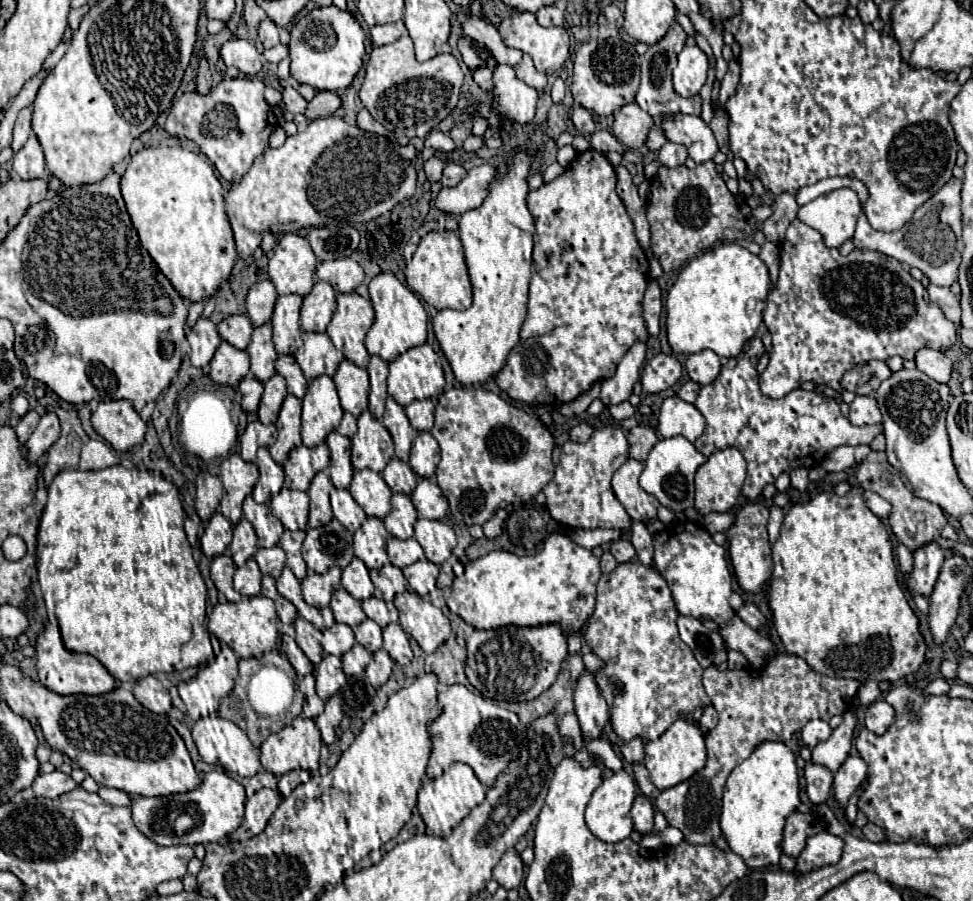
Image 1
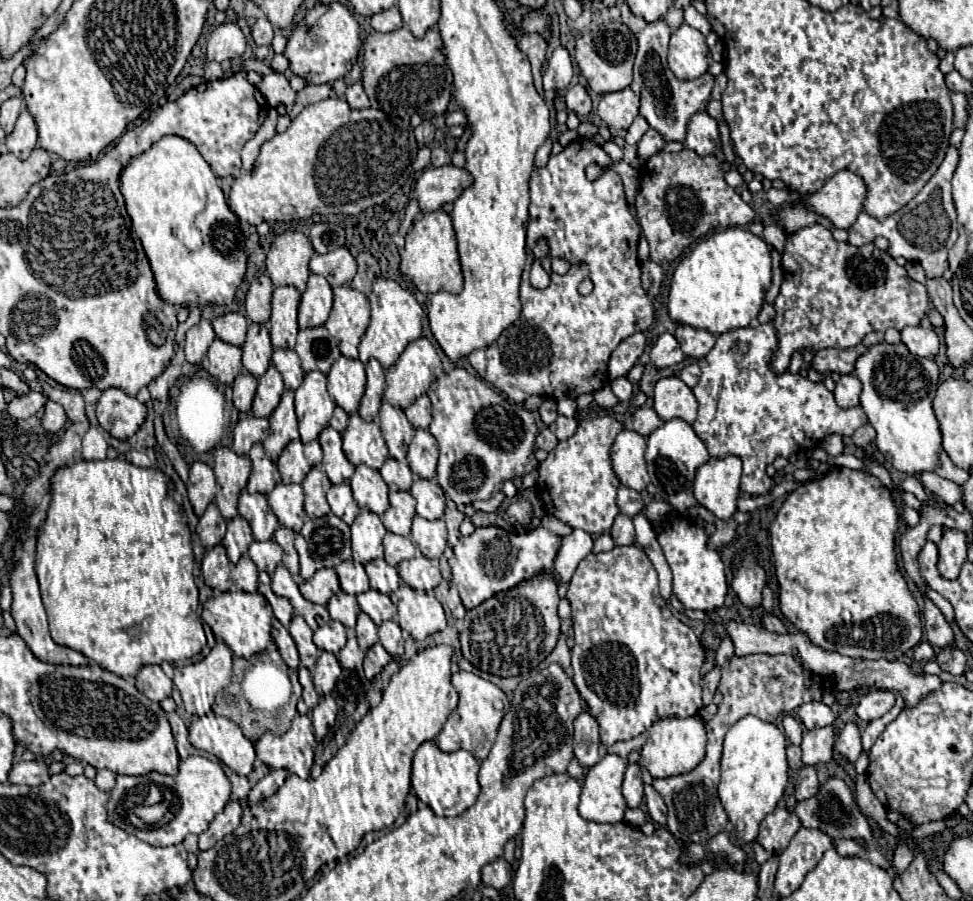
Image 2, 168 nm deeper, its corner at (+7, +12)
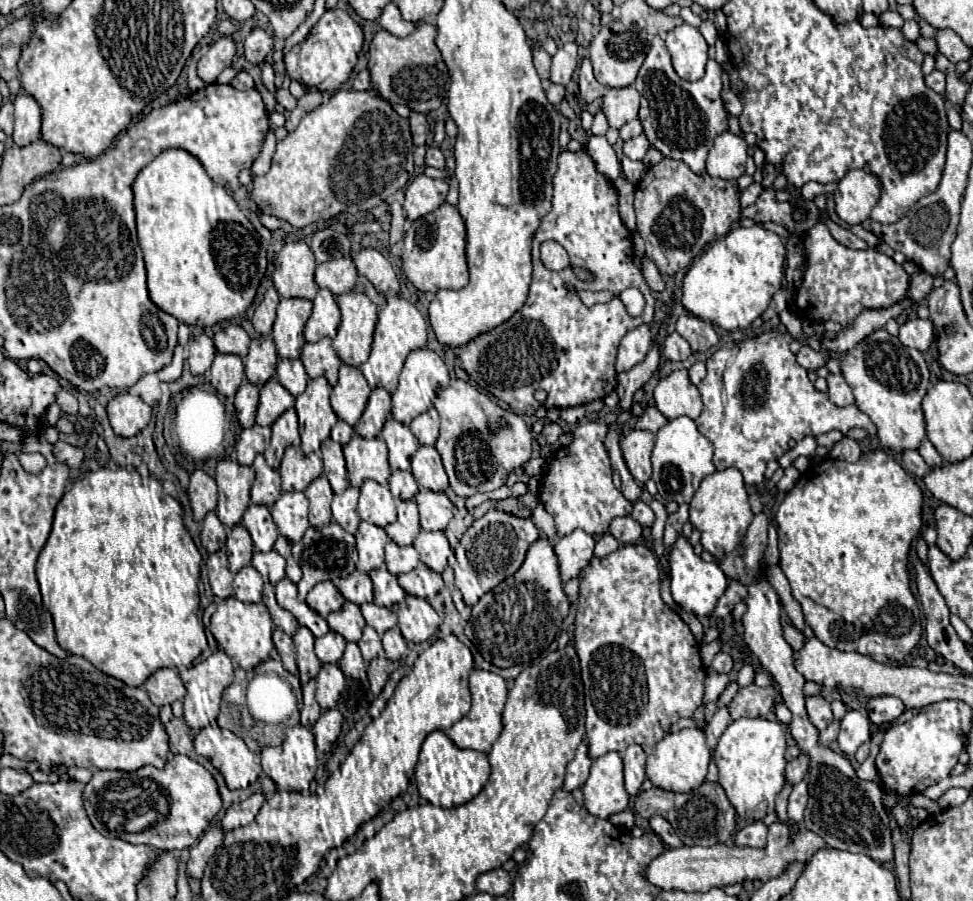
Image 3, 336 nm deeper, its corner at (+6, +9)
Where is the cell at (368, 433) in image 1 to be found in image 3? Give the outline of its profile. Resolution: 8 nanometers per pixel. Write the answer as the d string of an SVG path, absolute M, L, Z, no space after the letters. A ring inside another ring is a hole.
M353 434L351 442L343 446L343 454L353 486L361 486L361 482L367 478L387 486L387 478L391 474L387 462L387 444L379 436L367 440L359 434Z

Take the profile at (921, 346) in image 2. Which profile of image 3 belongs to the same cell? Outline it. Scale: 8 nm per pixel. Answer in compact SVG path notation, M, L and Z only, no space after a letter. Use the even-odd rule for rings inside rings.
M917 316L909 318L899 328L899 340L909 348L917 348L919 352L929 350L929 346L933 344L933 322L921 320Z

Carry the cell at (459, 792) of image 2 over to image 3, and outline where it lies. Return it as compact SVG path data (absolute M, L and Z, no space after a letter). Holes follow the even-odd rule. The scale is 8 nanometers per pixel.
M431 732L421 746L419 762L415 766L415 782L419 794L429 800L433 806L439 808L455 808L471 798L475 798L489 778L489 762L487 754L475 750L461 750L457 748L445 732Z

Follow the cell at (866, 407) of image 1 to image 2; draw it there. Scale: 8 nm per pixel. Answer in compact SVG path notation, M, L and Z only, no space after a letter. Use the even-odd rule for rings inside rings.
M842 375L834 389L834 397L840 407L856 407L860 403L860 393L862 383L858 383L854 375Z

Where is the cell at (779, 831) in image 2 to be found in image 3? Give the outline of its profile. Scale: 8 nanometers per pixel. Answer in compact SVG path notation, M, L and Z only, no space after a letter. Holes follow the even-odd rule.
M751 822L747 824L745 828L741 828L737 832L737 838L735 838L735 844L737 846L751 846L751 848L763 848L765 846L765 838L767 838L767 826L765 822Z

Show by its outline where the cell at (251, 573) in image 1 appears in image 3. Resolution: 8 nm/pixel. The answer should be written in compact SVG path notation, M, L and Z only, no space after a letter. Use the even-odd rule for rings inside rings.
M245 566L235 574L235 598L241 602L261 602L263 580L261 574L253 566Z

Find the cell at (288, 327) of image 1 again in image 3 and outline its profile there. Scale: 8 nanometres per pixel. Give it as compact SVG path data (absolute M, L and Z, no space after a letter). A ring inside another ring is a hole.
M281 298L271 338L281 358L299 358L303 346L303 328L311 316L313 304L305 298Z

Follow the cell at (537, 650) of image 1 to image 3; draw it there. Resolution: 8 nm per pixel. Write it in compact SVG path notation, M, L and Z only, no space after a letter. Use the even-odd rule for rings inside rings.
M539 538L531 544L523 566L473 606L471 620L465 626L465 636L493 666L525 666L537 662L545 654L567 612L569 600L561 586L557 556L549 540Z

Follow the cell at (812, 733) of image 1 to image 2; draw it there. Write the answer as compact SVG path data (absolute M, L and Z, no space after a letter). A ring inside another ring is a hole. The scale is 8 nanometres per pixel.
M810 701L798 707L798 717L806 729L820 729L834 723L834 711L822 701Z

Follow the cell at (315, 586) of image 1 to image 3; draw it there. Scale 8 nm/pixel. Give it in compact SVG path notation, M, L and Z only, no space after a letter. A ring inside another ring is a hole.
M319 582L319 586L315 586L305 600L315 612L319 612L323 618L327 618L333 610L339 610L345 602L343 594L335 588L333 582Z

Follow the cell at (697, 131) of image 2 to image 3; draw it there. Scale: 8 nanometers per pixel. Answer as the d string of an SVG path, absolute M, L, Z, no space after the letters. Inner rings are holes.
M725 130L713 142L713 148L707 154L707 174L713 178L737 180L745 174L747 162L747 142L741 136Z

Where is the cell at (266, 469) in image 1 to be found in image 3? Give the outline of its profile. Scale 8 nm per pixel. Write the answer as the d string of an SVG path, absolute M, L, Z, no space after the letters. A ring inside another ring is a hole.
M261 454L255 456L253 470L255 470L255 482L251 488L251 502L271 506L281 494L281 476L277 470L267 466Z

